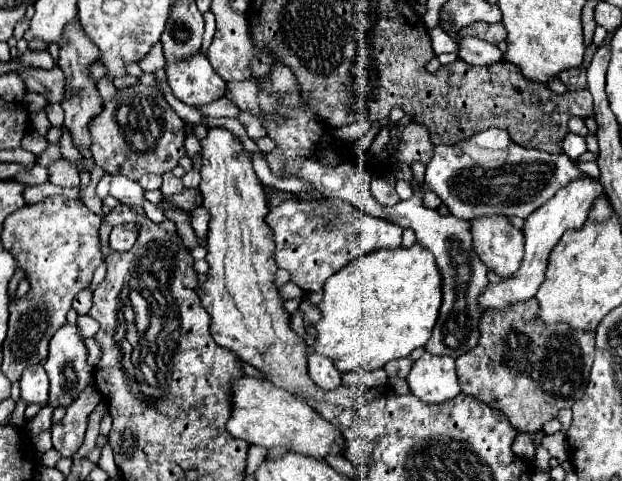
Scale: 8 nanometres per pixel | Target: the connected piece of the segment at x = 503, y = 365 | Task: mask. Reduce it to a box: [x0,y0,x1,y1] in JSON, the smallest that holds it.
[456,299,596,433]

